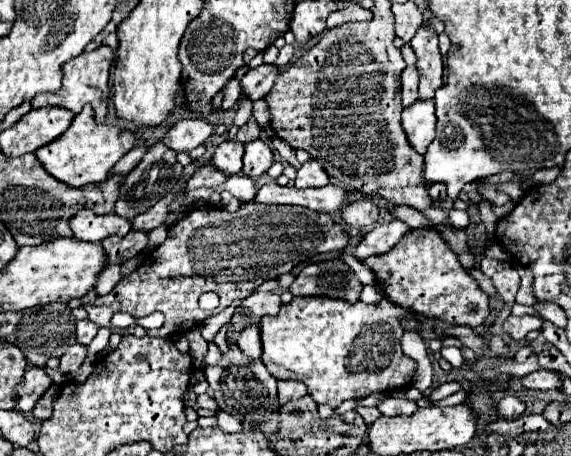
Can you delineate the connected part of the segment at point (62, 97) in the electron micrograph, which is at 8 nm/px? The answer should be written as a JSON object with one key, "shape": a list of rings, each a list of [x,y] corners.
{"shape":[[[101,45],[91,53],[83,51],[81,55],[77,55],[75,59],[71,59],[63,65],[63,87],[55,93],[35,95],[31,105],[35,109],[39,109],[39,107],[63,107],[63,109],[73,111],[75,115],[81,113],[83,105],[91,105],[95,111],[95,121],[103,123],[105,115],[107,115],[107,101],[109,101],[109,85],[107,83],[109,83],[109,69],[111,69],[113,57],[115,57],[113,49],[107,45]]]}

